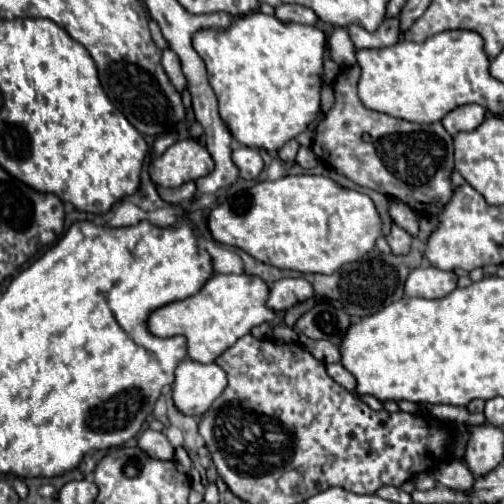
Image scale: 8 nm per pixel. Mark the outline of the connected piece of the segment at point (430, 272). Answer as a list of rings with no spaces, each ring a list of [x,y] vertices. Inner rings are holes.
[[[433,266],[415,268],[405,282],[405,294],[419,298],[441,298],[453,292],[455,288],[457,288],[457,274],[443,272]]]

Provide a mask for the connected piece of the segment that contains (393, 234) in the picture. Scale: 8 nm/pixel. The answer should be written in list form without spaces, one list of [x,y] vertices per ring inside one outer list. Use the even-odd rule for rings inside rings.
[[[393,224],[391,232],[387,236],[387,242],[389,242],[393,254],[405,254],[405,252],[409,252],[409,246],[411,246],[411,234],[407,230],[403,230],[401,226]]]

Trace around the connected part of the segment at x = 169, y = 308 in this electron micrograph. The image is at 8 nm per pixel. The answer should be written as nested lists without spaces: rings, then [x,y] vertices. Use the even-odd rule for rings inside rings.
[[[215,274],[203,284],[197,294],[153,310],[147,318],[147,328],[159,338],[185,336],[187,356],[195,362],[207,364],[213,362],[229,346],[233,346],[241,336],[249,334],[253,326],[271,322],[275,318],[275,312],[265,306],[267,294],[269,286],[257,276]]]

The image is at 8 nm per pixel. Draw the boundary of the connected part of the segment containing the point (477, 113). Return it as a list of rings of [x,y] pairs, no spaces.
[[[465,104],[459,106],[455,110],[451,110],[441,122],[445,126],[445,130],[455,136],[457,132],[471,132],[473,128],[477,128],[481,124],[481,120],[485,118],[485,108],[479,104]]]

